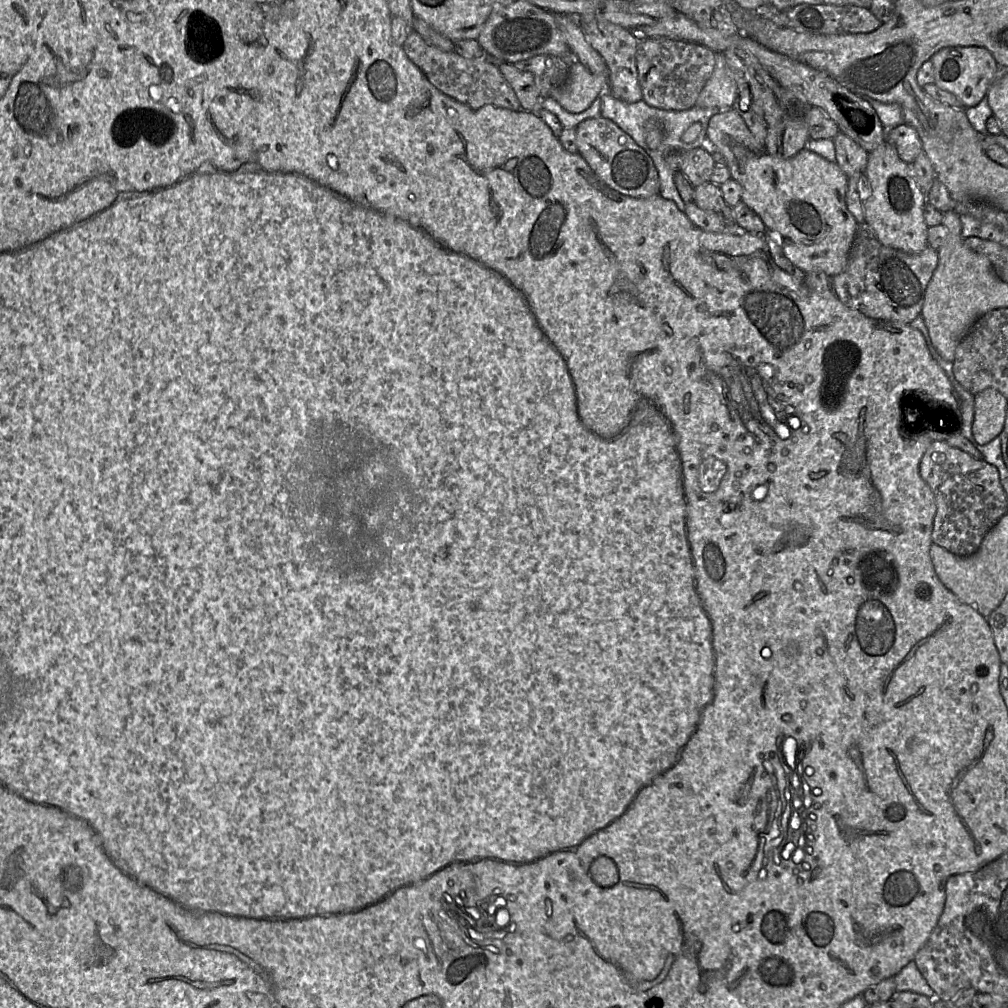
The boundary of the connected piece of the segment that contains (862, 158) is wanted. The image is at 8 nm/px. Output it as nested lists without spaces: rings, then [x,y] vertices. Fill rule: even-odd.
[[[843,133],[834,138],[836,164],[849,178],[856,173],[864,173],[869,153]]]

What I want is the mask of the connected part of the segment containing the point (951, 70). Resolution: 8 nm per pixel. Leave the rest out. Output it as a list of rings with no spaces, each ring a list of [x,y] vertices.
[[[979,46],[946,47],[937,51],[931,61],[935,76],[934,83],[955,95],[963,109],[978,105],[986,97],[990,85],[1001,69],[994,56],[986,48]]]

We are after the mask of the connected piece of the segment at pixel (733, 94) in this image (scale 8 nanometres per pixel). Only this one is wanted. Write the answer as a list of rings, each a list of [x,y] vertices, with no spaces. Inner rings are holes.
[[[715,54],[712,75],[700,92],[695,106],[726,111],[735,107],[738,87],[723,54]]]

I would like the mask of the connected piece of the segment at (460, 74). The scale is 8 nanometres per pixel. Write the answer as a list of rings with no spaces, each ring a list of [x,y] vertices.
[[[411,31],[402,48],[407,57],[422,71],[428,81],[444,95],[473,109],[493,105],[512,111],[521,110],[520,101],[513,88],[499,71],[497,65],[483,58],[466,59],[454,51],[444,52],[428,44],[417,32]]]

